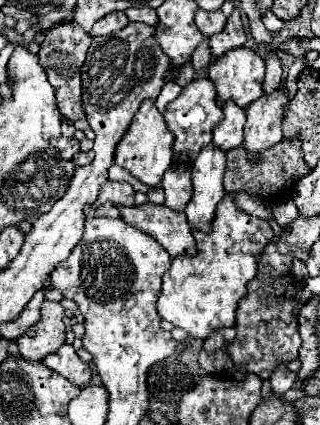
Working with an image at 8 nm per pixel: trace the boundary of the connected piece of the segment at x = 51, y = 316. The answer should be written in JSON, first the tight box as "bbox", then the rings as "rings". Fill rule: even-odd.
{"bbox":[17,301,67,361],"rings":[[[45,301],[41,305],[41,321],[17,339],[19,355],[25,357],[25,361],[43,361],[49,353],[57,351],[57,347],[65,343],[65,335],[67,329],[63,323],[61,303]]]}

